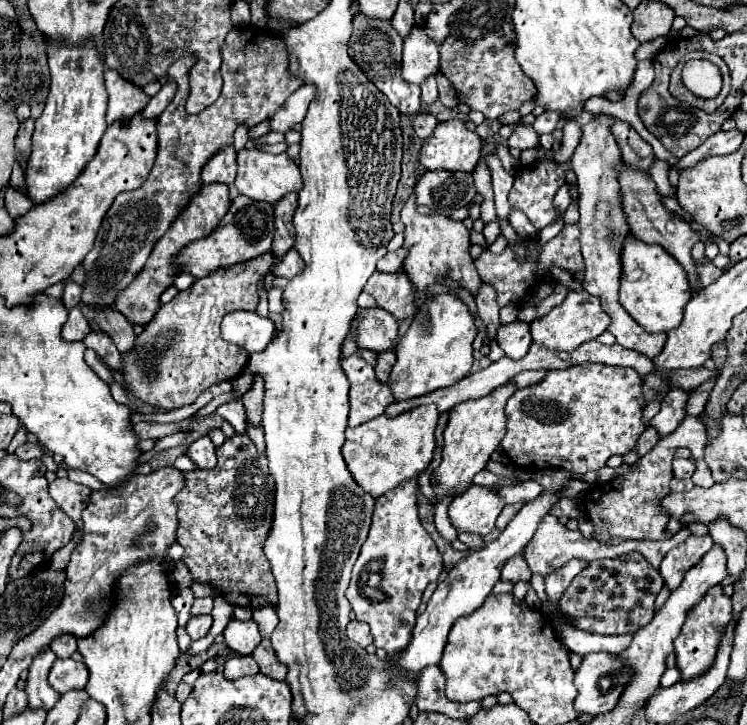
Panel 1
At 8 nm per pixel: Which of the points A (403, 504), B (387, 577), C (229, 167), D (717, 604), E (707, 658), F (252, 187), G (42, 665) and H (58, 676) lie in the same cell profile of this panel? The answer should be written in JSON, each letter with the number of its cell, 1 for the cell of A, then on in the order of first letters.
{"A":1,"B":1,"C":2,"D":3,"E":3,"F":4,"G":5,"H":6}

